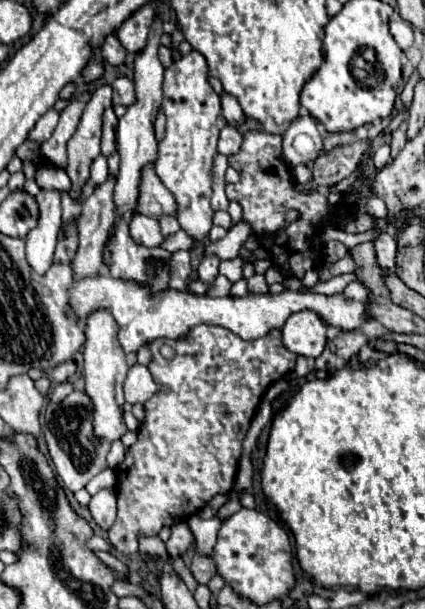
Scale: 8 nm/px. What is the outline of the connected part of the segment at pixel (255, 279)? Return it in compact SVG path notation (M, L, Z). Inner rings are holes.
M254 274L250 280L248 280L248 290L254 292L254 294L266 294L268 292L268 284L266 284L266 278L264 274Z

